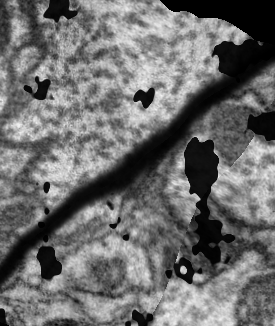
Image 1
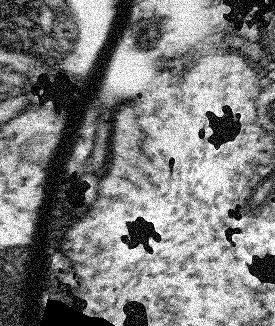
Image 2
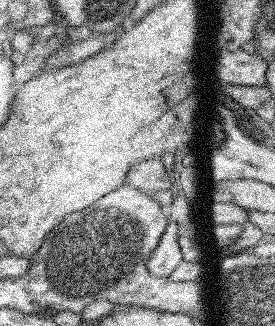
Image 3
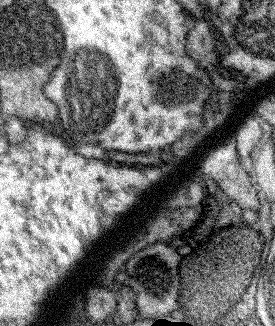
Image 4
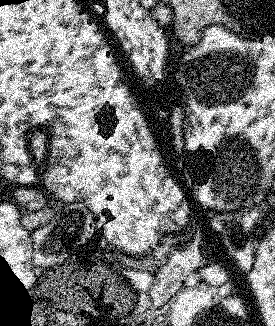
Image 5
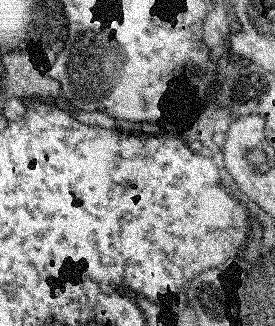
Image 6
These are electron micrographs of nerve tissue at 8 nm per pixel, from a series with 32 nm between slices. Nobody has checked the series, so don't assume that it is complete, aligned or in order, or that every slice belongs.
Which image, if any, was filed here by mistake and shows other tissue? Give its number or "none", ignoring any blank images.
3

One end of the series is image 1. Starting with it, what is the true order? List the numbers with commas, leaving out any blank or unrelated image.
1, 6, 4, 2, 5

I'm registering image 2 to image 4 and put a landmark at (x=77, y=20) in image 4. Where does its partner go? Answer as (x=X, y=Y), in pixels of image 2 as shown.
(x=13, y=233)

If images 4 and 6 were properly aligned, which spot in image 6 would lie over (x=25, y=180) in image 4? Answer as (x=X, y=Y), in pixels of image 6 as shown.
(x=26, y=153)

